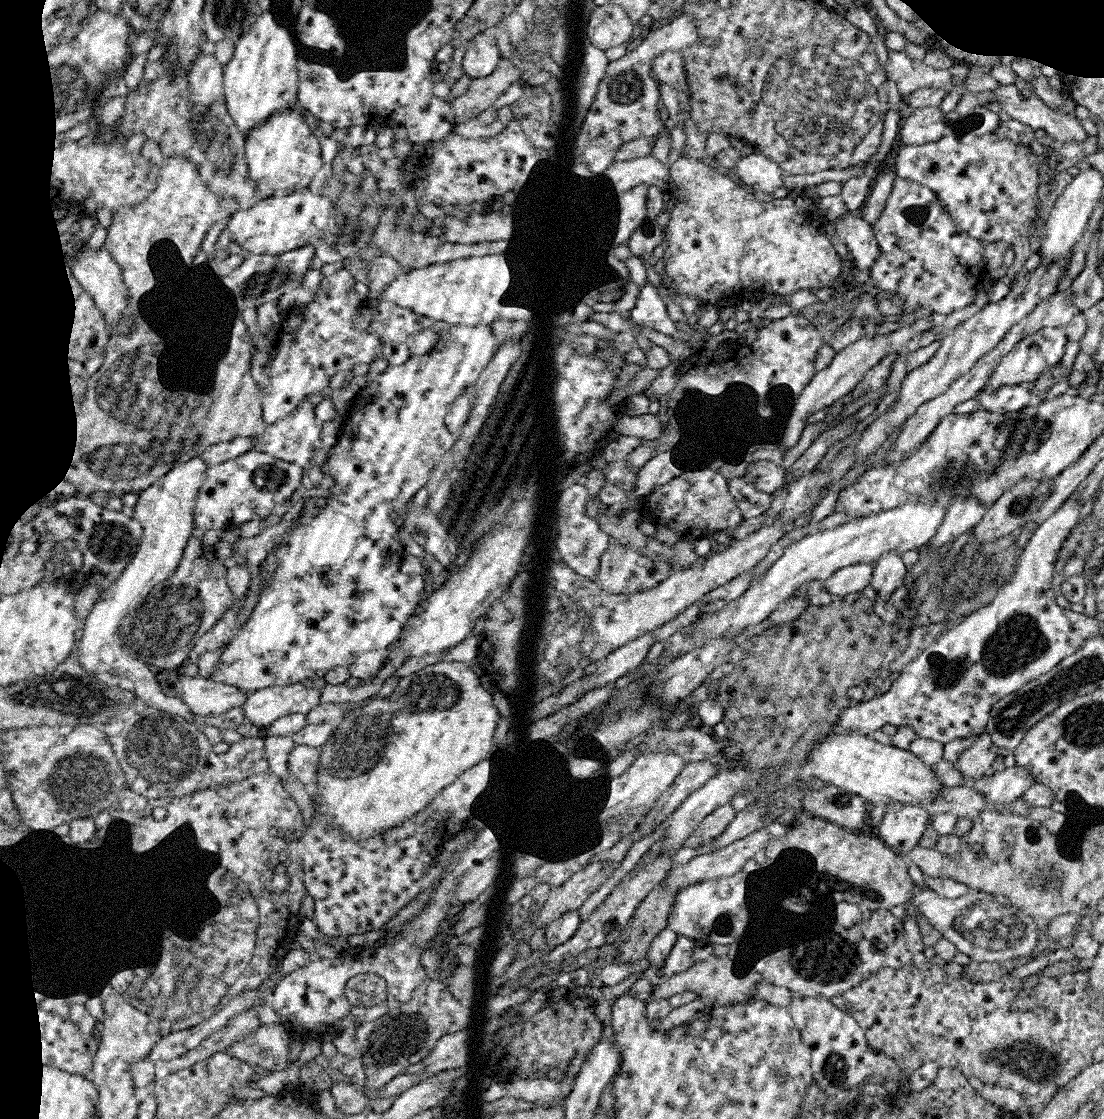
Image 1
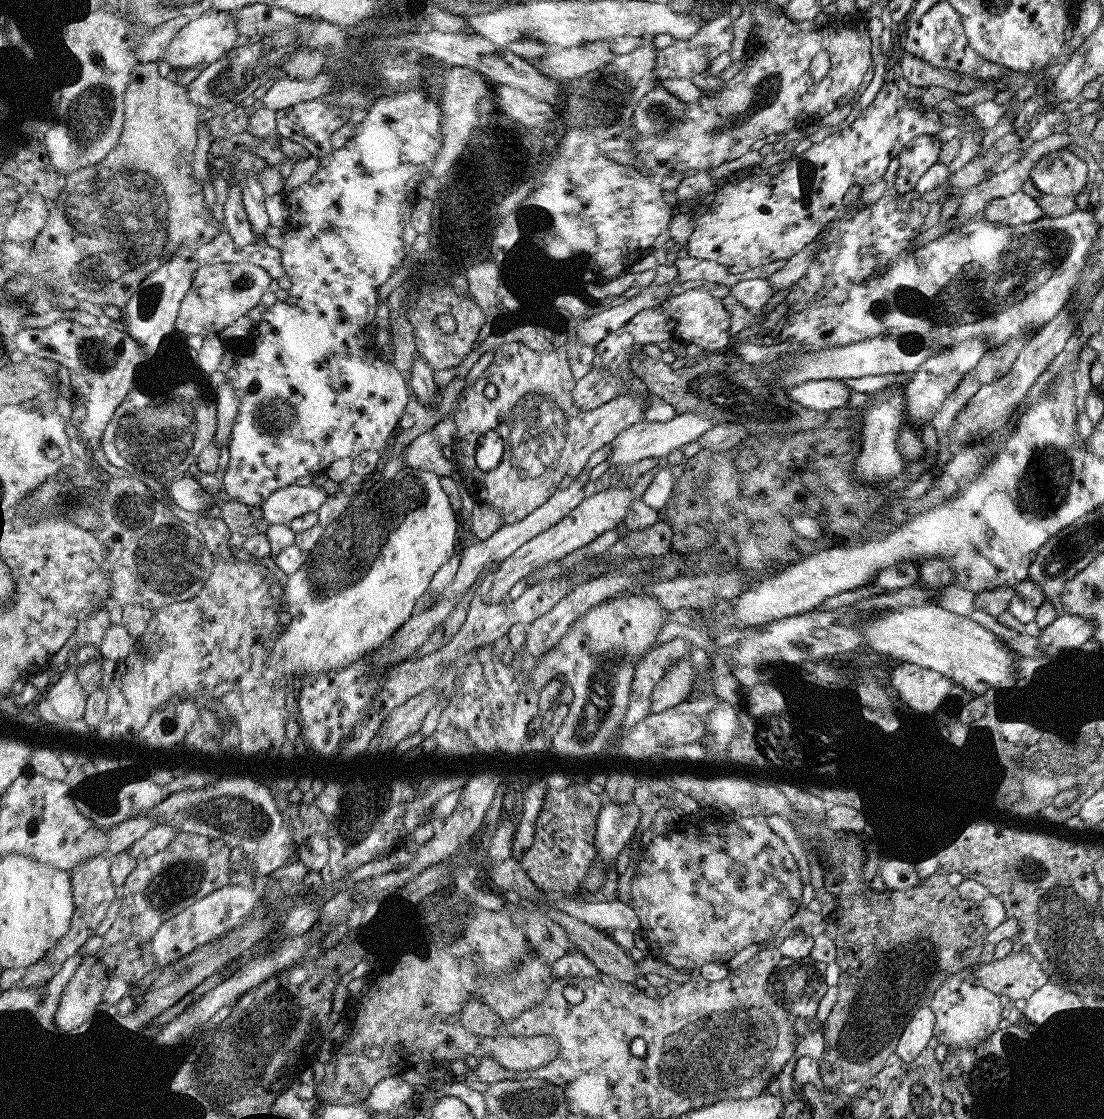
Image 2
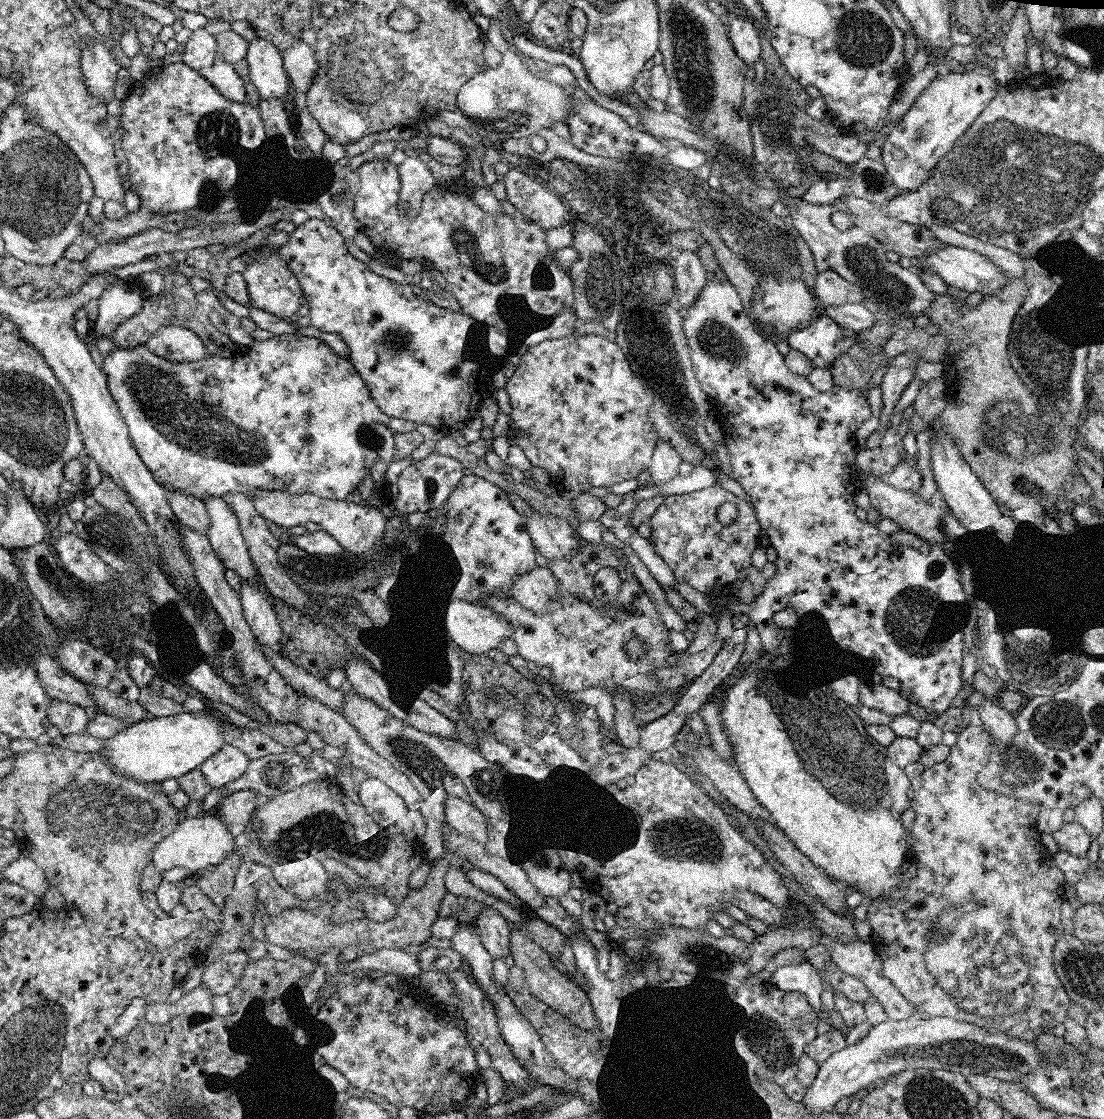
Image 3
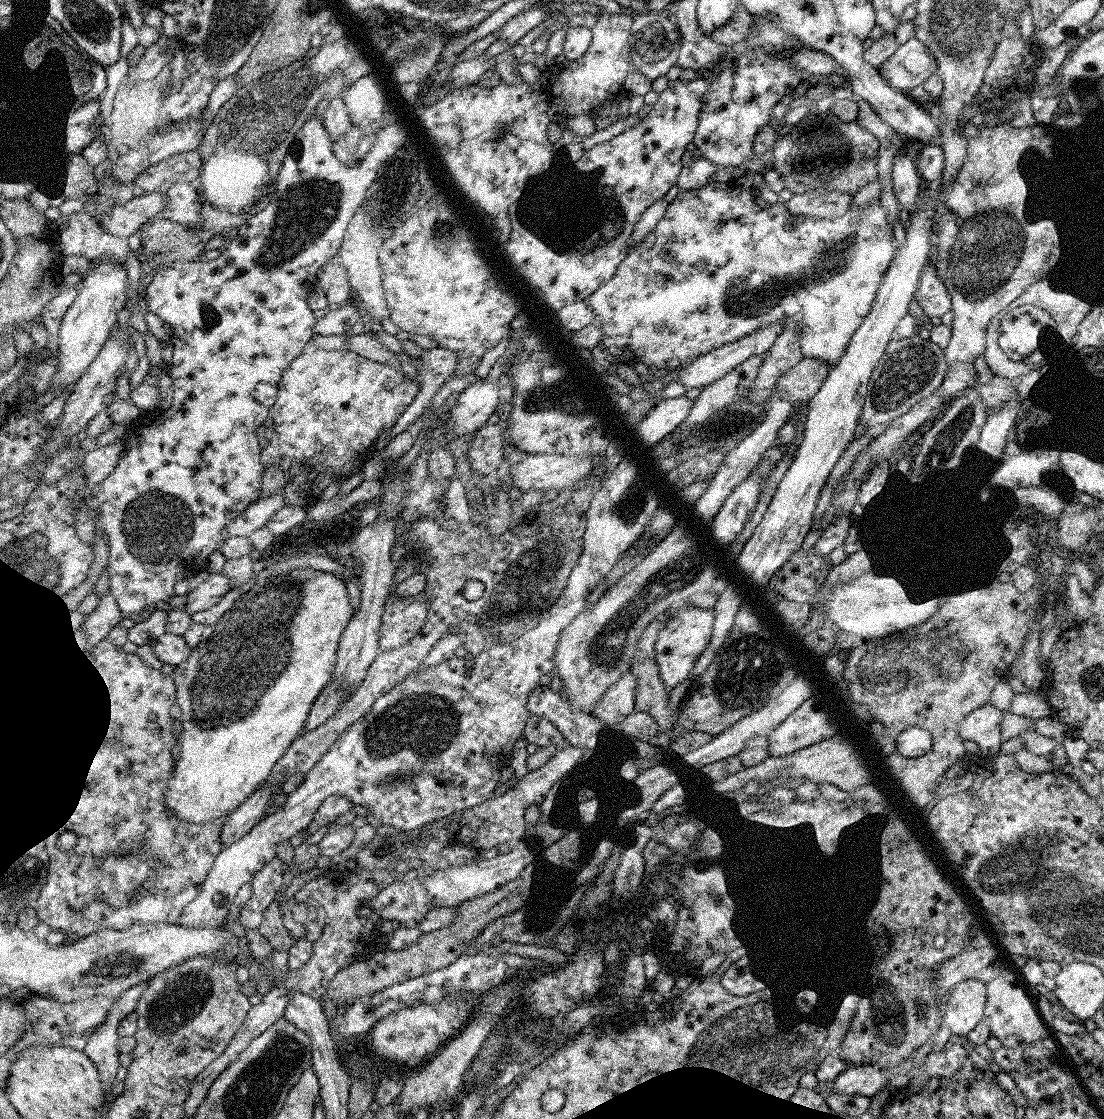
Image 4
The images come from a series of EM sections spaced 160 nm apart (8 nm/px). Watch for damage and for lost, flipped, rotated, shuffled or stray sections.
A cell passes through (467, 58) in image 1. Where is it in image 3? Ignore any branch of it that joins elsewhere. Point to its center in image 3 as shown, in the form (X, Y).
(744, 36)

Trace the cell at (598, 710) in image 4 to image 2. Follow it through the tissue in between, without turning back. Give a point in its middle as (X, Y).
(675, 685)

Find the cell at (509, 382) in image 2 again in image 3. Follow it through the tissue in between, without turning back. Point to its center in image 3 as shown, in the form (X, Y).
(584, 643)

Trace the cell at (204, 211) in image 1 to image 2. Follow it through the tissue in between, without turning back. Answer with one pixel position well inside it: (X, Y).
(96, 55)

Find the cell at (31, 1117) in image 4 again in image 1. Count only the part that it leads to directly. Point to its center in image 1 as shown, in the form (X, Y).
(48, 1114)

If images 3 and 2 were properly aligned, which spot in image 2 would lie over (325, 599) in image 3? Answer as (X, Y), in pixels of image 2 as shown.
(766, 449)

